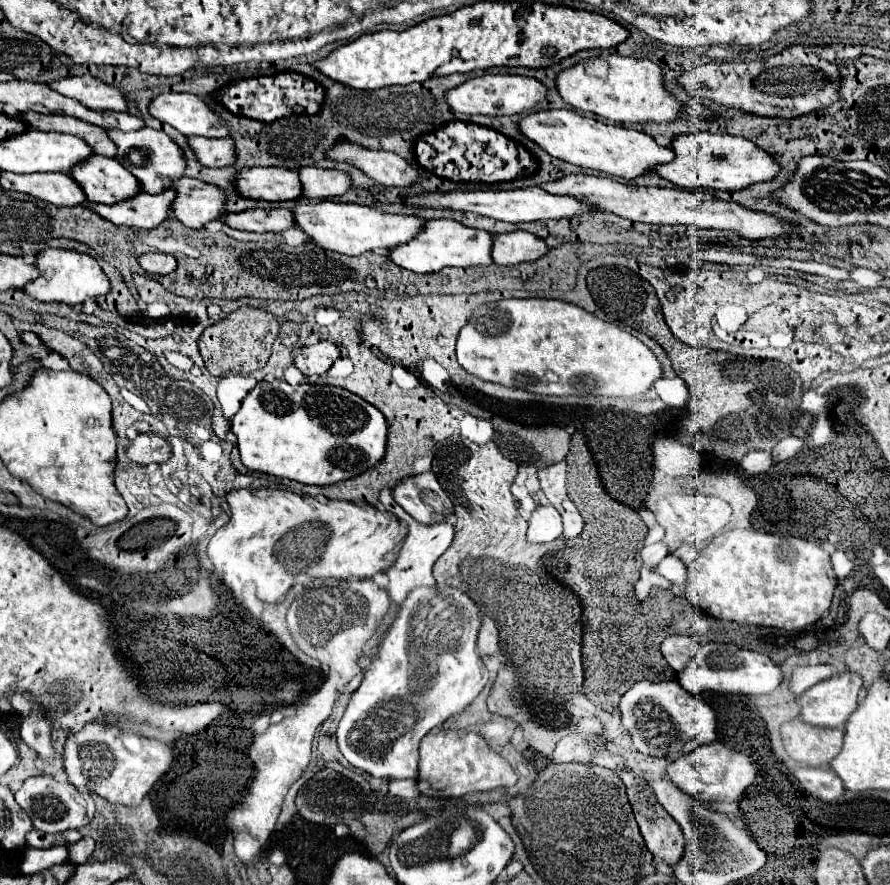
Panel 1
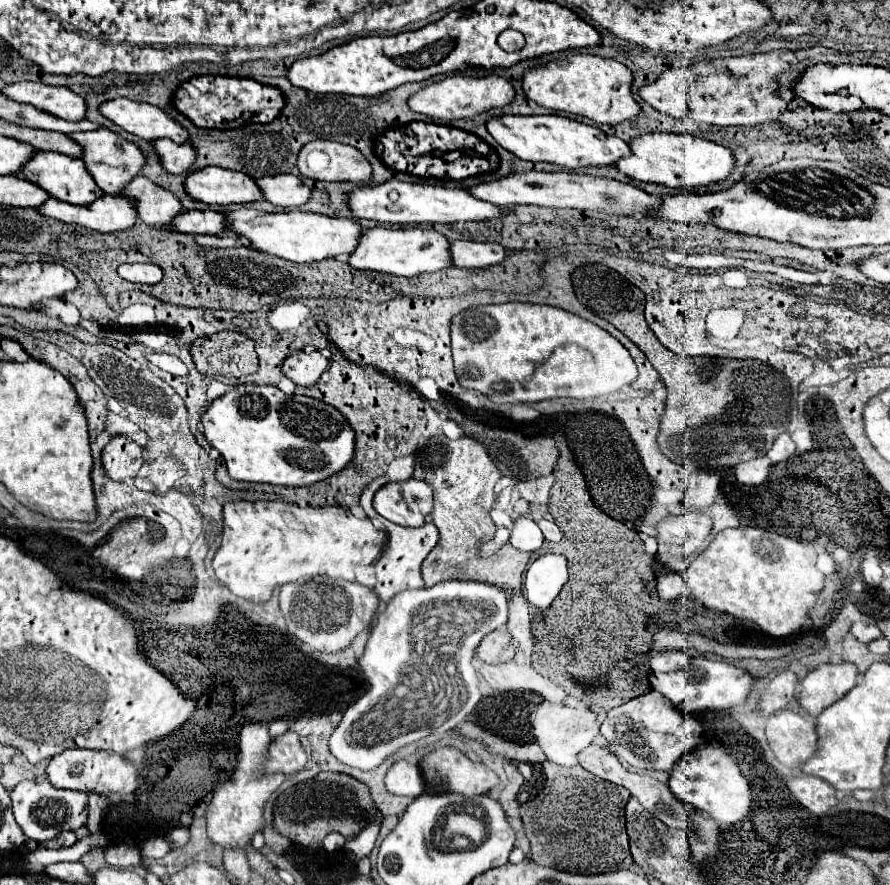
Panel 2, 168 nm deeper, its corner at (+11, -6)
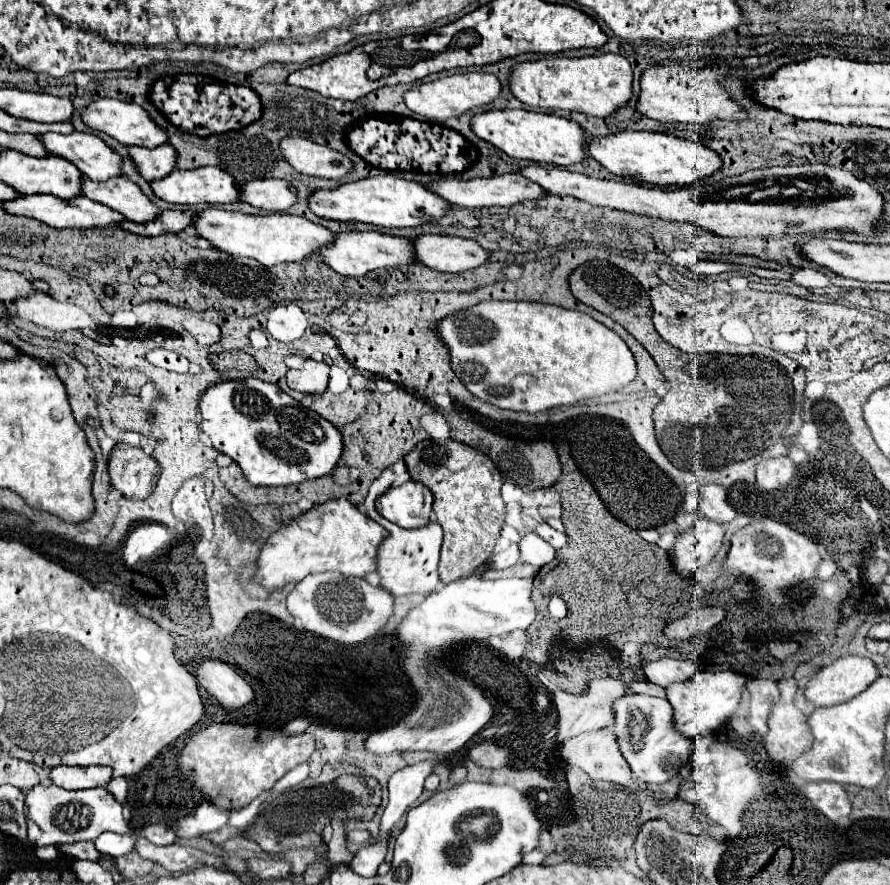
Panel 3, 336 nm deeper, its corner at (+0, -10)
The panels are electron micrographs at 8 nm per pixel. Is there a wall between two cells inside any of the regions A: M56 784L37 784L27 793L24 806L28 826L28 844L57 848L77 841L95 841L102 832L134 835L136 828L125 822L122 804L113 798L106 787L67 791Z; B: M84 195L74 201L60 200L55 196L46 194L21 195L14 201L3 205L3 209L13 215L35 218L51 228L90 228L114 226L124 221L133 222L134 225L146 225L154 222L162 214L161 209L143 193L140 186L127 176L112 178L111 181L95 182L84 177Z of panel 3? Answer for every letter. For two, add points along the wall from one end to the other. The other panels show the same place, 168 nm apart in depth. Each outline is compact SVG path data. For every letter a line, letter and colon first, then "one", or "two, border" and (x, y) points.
A: one
B: two, border (83, 195), (118, 211), (126, 220)

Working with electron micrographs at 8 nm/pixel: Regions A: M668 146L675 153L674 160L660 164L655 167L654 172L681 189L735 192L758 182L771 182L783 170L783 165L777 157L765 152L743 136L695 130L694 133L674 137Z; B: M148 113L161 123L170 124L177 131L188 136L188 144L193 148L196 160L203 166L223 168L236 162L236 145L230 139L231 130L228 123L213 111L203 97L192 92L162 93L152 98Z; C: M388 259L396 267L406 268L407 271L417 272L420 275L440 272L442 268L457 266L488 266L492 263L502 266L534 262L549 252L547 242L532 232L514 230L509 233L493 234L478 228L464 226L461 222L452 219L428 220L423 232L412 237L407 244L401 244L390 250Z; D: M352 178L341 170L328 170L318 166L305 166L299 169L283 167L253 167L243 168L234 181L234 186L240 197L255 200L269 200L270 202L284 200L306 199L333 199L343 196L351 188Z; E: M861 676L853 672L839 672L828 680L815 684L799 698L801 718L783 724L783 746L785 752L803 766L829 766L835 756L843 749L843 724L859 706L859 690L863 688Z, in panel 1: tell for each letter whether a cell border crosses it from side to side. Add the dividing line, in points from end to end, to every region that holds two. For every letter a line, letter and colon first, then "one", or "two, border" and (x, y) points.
A: one
B: two, border (188, 137), (190, 135), (229, 137)
C: two, border (494, 234), (491, 241), (491, 259), (494, 262)
D: two, border (298, 169), (298, 178), (302, 186), (303, 196)
E: two, border (802, 721), (819, 727), (836, 728)

